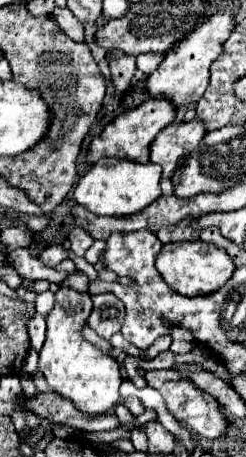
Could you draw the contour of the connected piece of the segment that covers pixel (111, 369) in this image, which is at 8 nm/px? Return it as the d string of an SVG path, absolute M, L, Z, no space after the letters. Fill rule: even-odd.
M61 287L57 291L55 307L47 315L47 339L39 351L39 371L43 373L47 385L69 399L77 411L87 415L105 415L119 403L119 387L123 379L117 361L81 337L81 327L85 325L89 313L89 293L79 293L69 287Z

